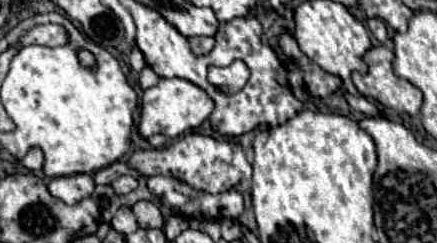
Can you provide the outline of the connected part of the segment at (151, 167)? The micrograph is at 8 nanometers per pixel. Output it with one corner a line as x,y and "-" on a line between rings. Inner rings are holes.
185,134
177,142
163,146
163,148
149,148
137,150
129,156
127,166
137,170
143,176
173,176
183,180
195,190
201,192
225,192
237,186
243,178
251,178
251,166
247,166
243,148
233,140
215,140
203,134

